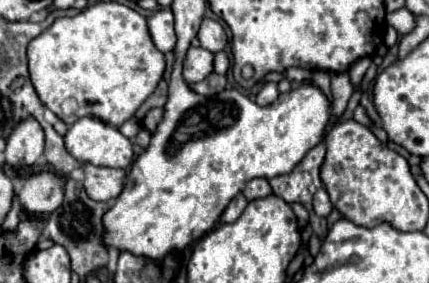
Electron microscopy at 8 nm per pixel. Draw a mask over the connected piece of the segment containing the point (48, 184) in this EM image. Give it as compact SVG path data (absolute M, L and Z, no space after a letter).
M35 173L25 179L17 199L29 215L49 215L63 203L63 179L57 173Z

